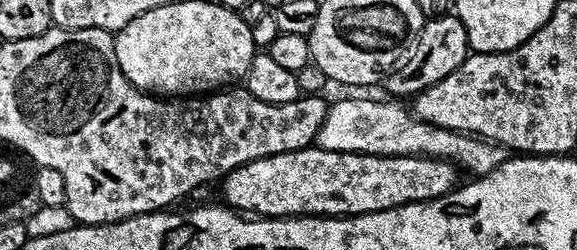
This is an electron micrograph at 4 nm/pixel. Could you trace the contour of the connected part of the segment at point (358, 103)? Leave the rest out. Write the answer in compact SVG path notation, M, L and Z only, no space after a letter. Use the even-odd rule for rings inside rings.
M338 100L335 104L333 101L326 109L324 126L320 126L318 131L317 147L333 152L359 152L369 156L432 156L436 160L450 161L463 173L474 172L470 174L475 177L487 176L497 164L502 163L504 152L499 145L464 132L453 132L447 128L434 126L419 120L409 107L401 108L398 105L401 103L386 100Z

